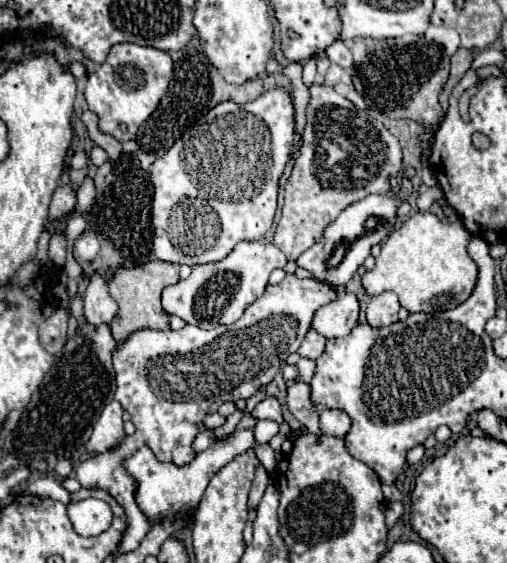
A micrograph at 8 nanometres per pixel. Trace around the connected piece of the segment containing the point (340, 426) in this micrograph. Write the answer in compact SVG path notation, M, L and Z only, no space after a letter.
M325 409L321 411L319 419L321 419L321 431L331 437L343 439L351 429L351 417L339 409Z

